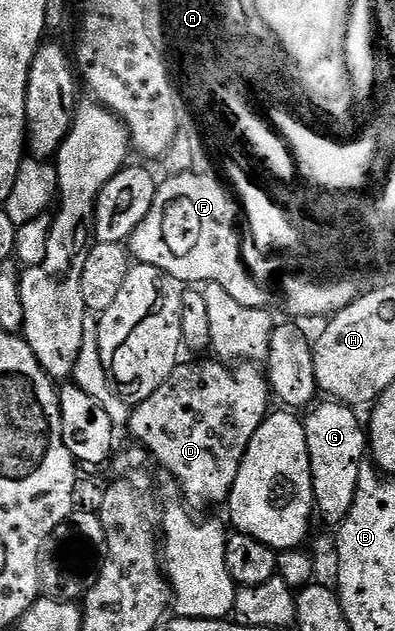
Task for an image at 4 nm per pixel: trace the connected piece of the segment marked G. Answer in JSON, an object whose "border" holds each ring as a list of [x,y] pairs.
{"border":[[[323,399],[306,414],[308,417],[303,421],[305,439],[309,447],[315,507],[318,516],[323,516],[331,527],[338,526],[339,522],[349,515],[353,499],[357,495],[359,468],[369,453],[367,430],[364,422],[359,422],[355,413],[358,412],[352,406],[341,401]]]}

